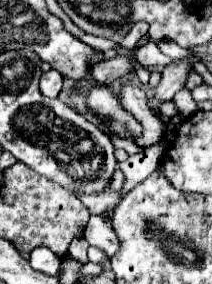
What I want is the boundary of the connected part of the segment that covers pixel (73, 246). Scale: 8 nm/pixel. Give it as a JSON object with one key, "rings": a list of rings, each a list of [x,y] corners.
{"rings":[[[83,234],[79,236],[79,238],[75,238],[73,242],[71,242],[68,253],[76,260],[81,262],[83,265],[88,262],[87,257],[87,250],[88,250],[89,244],[85,240],[85,237]]]}

